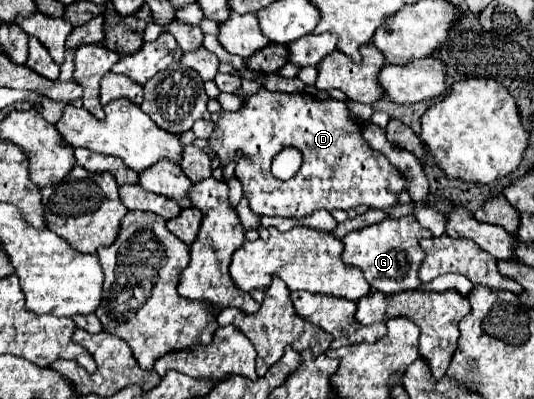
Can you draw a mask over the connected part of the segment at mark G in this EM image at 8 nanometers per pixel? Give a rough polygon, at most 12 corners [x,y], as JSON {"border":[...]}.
{"border":[[413,215],[347,233],[341,257],[377,291],[421,285]]}

